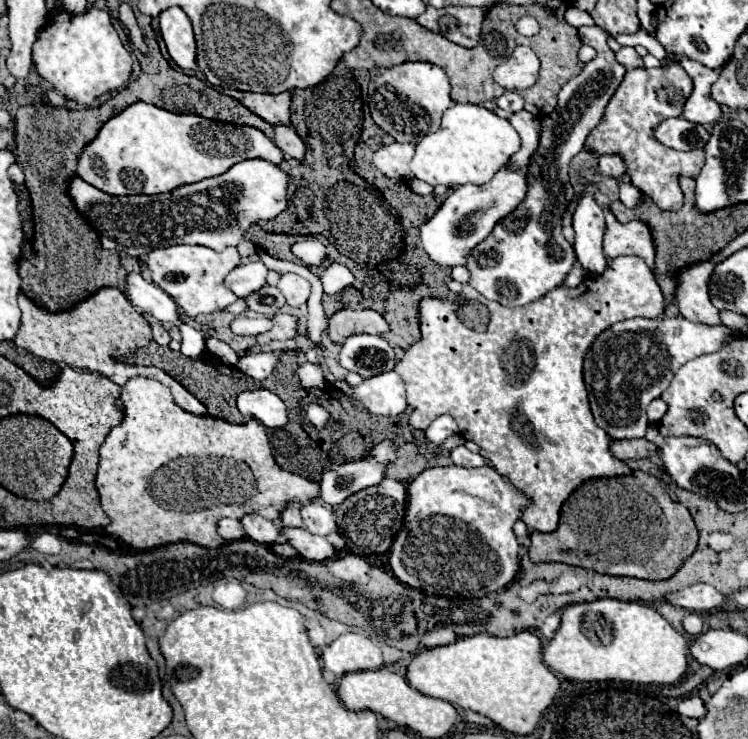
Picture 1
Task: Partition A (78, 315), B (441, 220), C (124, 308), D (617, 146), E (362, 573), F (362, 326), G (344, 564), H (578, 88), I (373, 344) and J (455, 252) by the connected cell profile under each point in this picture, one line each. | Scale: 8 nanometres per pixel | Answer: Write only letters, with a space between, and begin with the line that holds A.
A C
B J
D
E G
F
H
I

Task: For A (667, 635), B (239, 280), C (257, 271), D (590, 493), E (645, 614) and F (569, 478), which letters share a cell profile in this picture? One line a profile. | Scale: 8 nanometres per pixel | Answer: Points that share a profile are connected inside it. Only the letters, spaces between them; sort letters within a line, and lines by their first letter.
A E
B C
D
F

